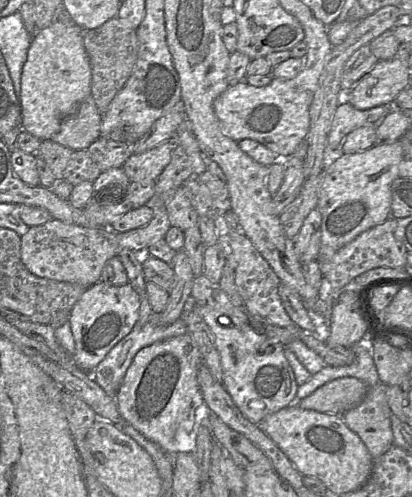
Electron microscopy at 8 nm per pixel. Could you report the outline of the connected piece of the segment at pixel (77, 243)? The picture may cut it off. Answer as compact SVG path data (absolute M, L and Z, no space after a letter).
M153 205L153 218L145 226L127 232L114 232L109 227L86 228L75 224L65 223L61 220L51 218L42 225L33 226L21 236L20 259L24 267L37 277L47 278L56 281L75 282L82 286L89 287L100 281L100 275L105 263L124 250L132 250L143 254L147 248L165 238L171 227L168 212L164 205Z

